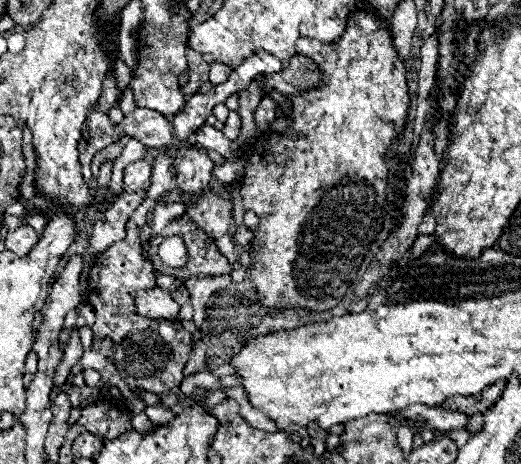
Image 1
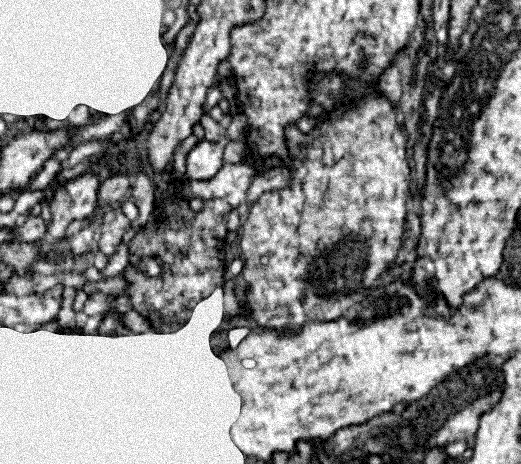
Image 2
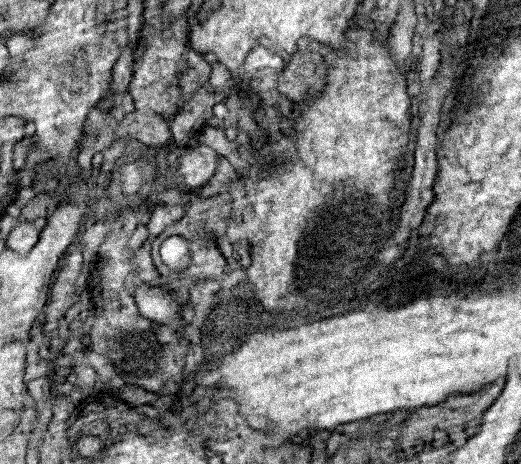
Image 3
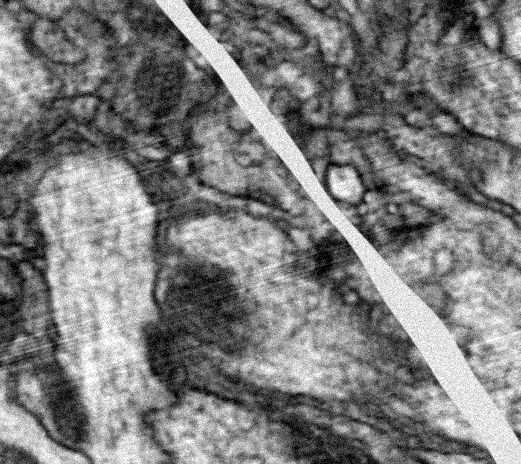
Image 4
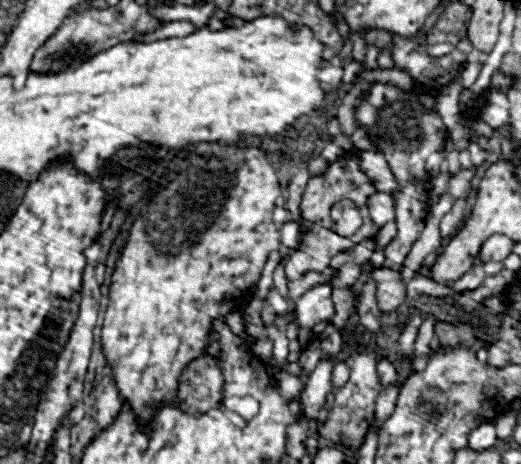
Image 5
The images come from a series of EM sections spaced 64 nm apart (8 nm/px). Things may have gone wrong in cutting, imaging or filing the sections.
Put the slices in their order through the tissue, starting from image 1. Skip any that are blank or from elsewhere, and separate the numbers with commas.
1, 3, 5, 4, 2

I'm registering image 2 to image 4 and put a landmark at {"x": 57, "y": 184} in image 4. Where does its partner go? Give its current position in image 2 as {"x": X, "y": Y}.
{"x": 242, "y": 433}

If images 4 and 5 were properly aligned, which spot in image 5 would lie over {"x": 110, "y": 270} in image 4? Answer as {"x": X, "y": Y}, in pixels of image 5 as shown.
{"x": 214, "y": 94}

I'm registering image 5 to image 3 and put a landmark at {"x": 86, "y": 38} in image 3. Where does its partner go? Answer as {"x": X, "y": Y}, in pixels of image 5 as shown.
{"x": 418, "y": 440}

